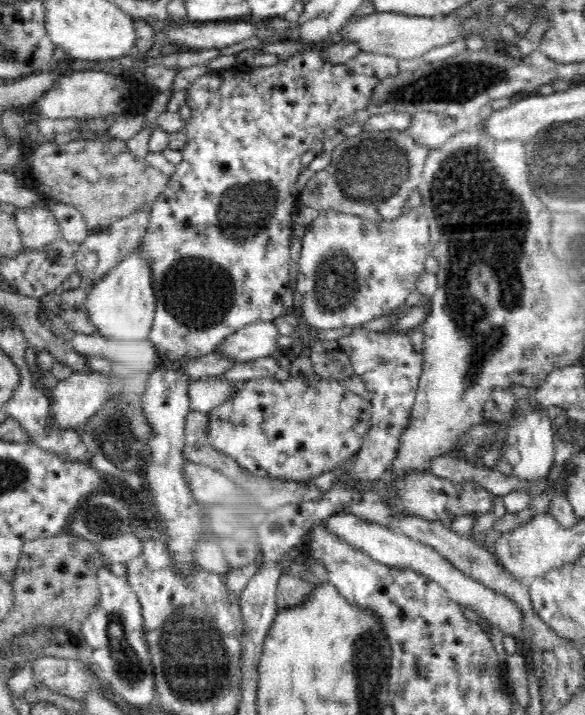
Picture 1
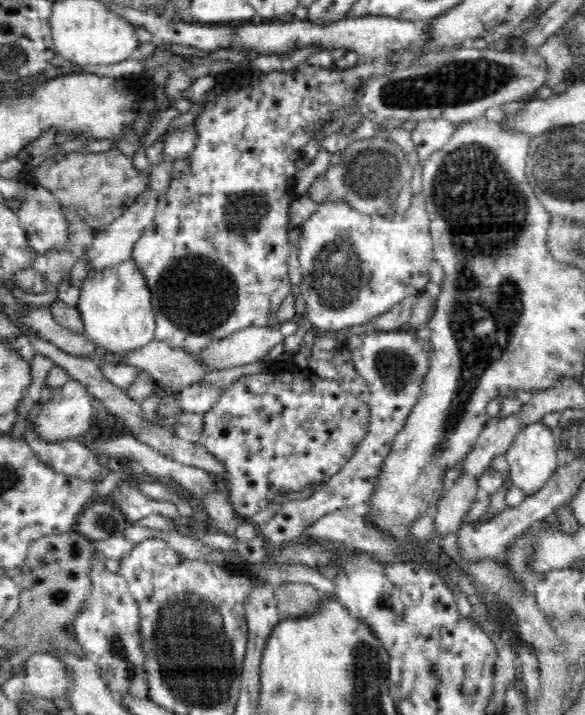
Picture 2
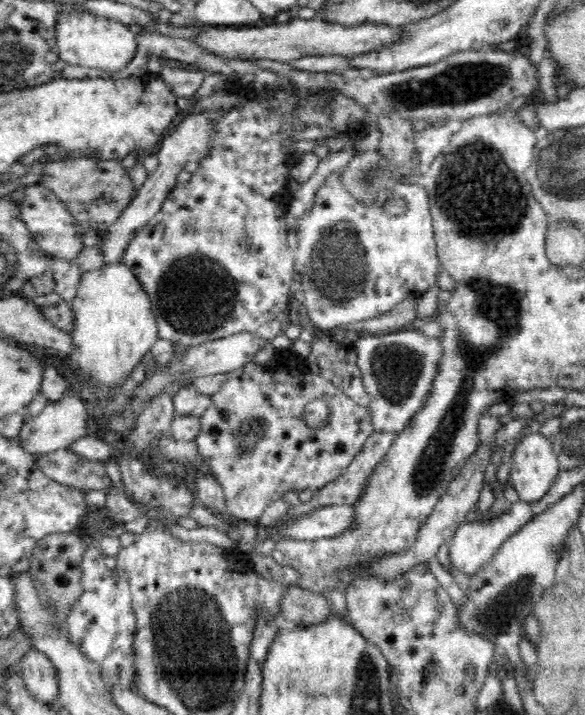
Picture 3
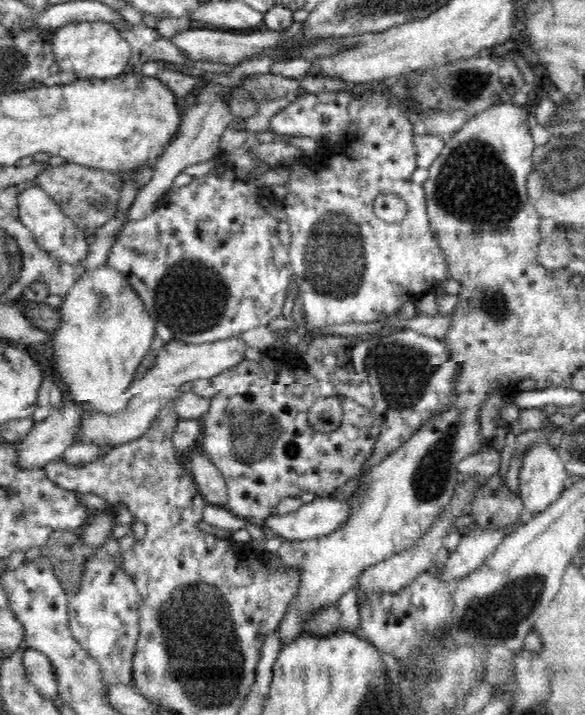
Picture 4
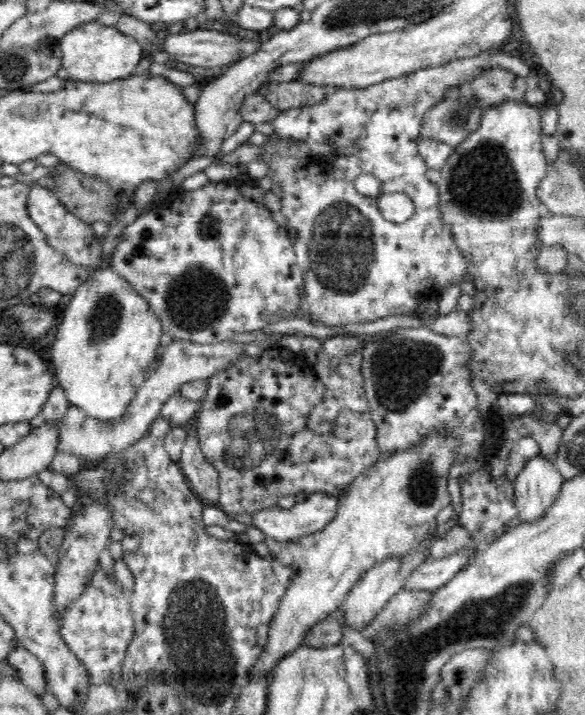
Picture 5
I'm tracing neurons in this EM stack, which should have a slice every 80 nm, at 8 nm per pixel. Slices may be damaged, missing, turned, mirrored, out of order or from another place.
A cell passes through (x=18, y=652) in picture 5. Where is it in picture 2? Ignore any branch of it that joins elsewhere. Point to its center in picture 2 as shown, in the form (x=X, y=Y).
(x=47, y=675)

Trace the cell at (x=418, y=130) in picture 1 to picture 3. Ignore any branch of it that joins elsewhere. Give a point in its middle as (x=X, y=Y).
(x=431, y=142)

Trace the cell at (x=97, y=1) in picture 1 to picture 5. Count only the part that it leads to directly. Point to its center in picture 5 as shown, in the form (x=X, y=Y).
(x=92, y=52)

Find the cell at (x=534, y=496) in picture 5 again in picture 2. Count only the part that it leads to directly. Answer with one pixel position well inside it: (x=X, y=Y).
(x=533, y=460)

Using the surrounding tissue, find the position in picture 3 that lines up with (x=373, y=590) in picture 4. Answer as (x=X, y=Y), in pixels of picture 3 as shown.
(x=367, y=591)

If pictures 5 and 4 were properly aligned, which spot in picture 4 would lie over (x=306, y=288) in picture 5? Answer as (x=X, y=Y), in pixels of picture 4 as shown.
(x=300, y=289)

